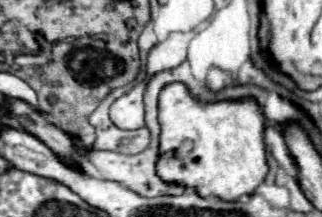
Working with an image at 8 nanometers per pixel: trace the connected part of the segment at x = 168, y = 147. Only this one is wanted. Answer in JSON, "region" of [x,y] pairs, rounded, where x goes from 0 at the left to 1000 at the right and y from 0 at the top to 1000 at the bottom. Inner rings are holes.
{"region":[[[528,382],[497,419],[497,733],[491,806],[509,834],[540,834],[571,862],[609,862],[627,908],[677,908],[689,926],[739,926],[752,899],[783,899],[789,871],[820,834],[832,797],[826,696],[820,696],[820,530],[789,465],[683,465],[621,475],[584,438],[565,382]]]}

